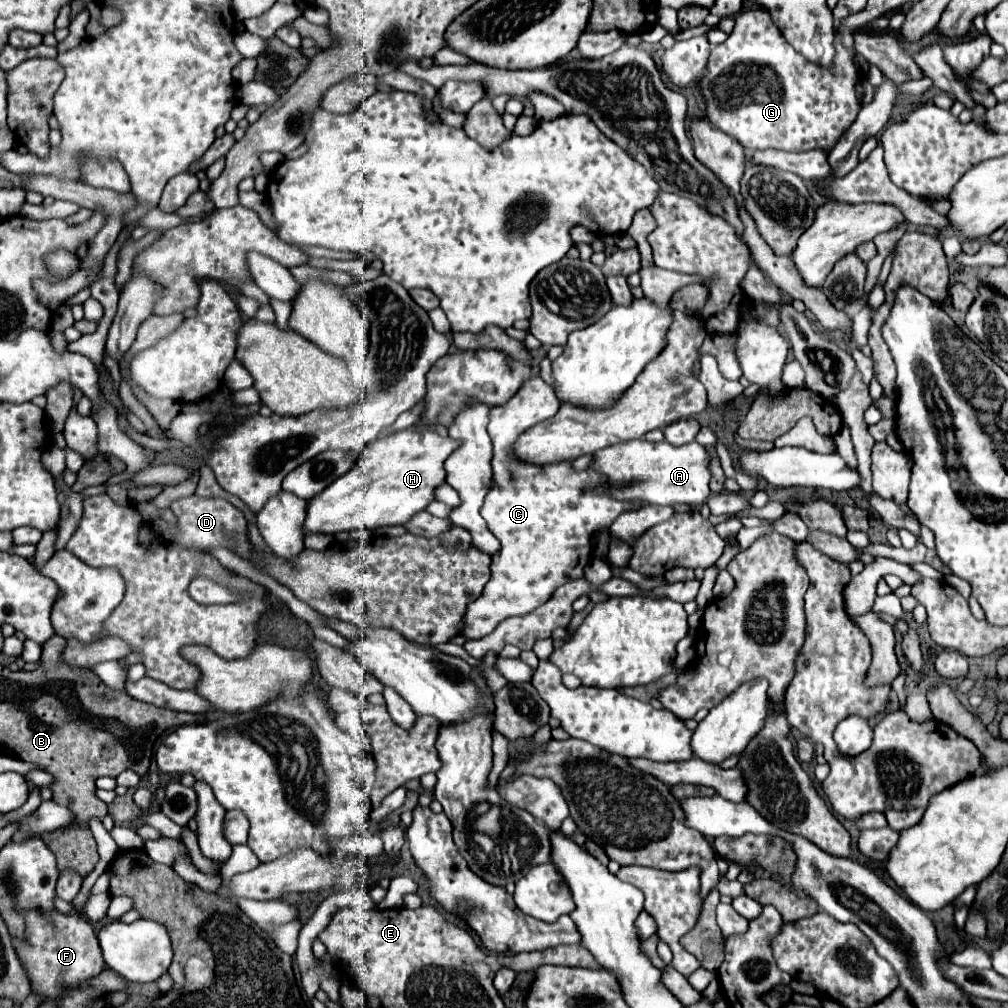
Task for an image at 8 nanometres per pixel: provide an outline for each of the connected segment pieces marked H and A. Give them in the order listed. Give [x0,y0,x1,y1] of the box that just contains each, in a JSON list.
[[305,426,461,534],[591,440,709,506]]

